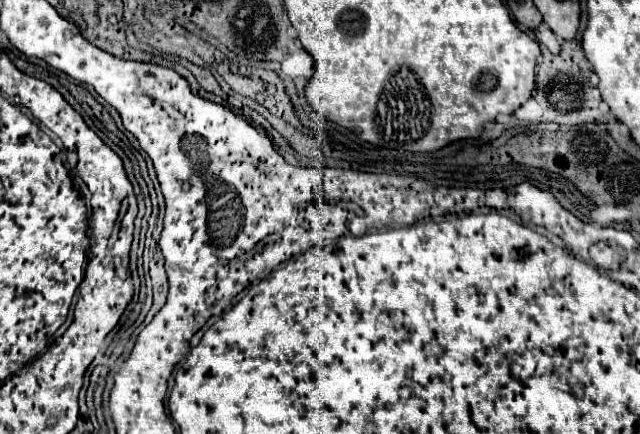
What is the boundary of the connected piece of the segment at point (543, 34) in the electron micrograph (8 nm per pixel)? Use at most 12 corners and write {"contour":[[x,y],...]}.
{"contour":[[547,24],[535,30],[537,42],[545,44],[551,54],[559,54],[559,40]]}

